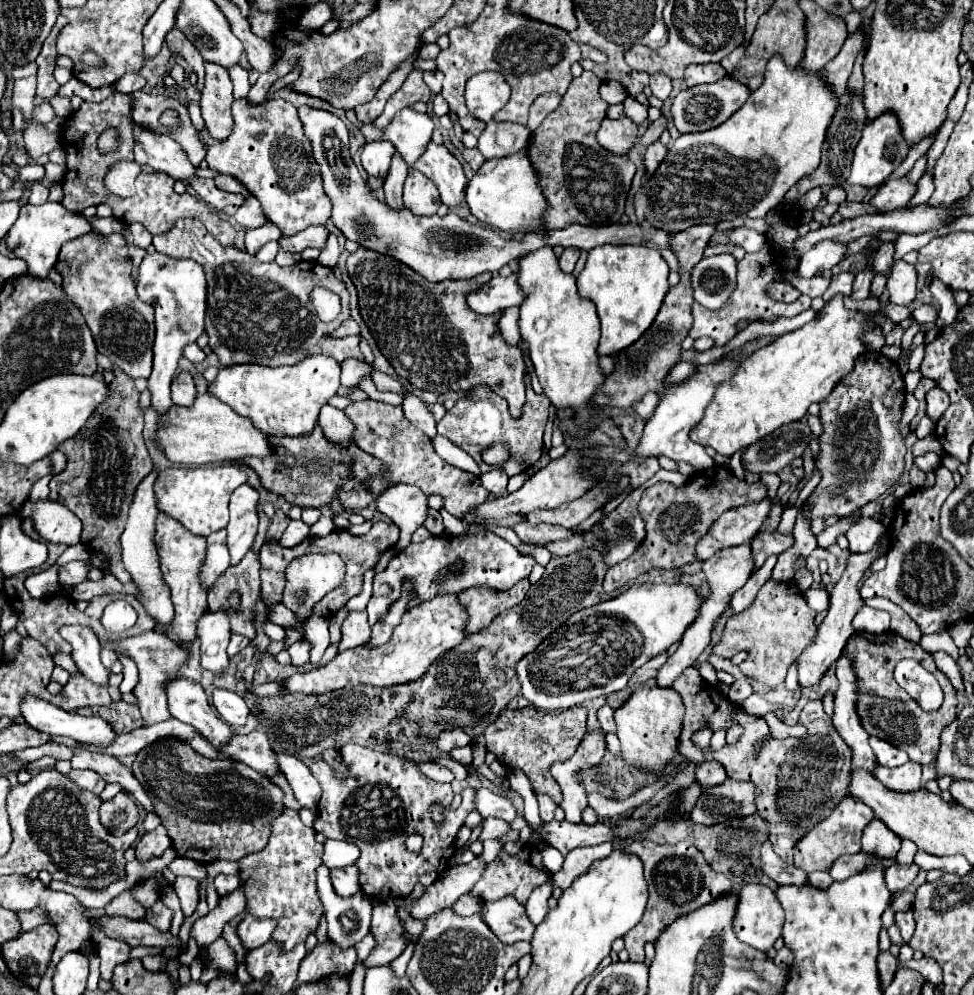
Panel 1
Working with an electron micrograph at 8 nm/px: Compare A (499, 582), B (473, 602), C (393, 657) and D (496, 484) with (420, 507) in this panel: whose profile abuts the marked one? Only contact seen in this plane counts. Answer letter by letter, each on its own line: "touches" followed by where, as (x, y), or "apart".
A: touches (403, 550)
B: apart
C: apart
D: apart

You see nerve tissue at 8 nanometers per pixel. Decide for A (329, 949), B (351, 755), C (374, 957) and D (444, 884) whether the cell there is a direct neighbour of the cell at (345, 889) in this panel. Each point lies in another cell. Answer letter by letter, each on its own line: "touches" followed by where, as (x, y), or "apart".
A: apart
B: touches (358, 875)
C: apart
D: apart

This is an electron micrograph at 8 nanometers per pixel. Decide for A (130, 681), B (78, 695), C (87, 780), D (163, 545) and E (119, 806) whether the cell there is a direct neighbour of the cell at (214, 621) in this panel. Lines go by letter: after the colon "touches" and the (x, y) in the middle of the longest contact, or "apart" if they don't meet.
A: apart
B: apart
C: apart
D: touches (196, 623)
E: apart

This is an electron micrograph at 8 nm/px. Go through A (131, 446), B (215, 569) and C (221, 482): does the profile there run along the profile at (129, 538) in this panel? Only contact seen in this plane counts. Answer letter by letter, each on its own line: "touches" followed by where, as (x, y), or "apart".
A: touches (124, 527)
B: apart
C: touches (155, 492)

